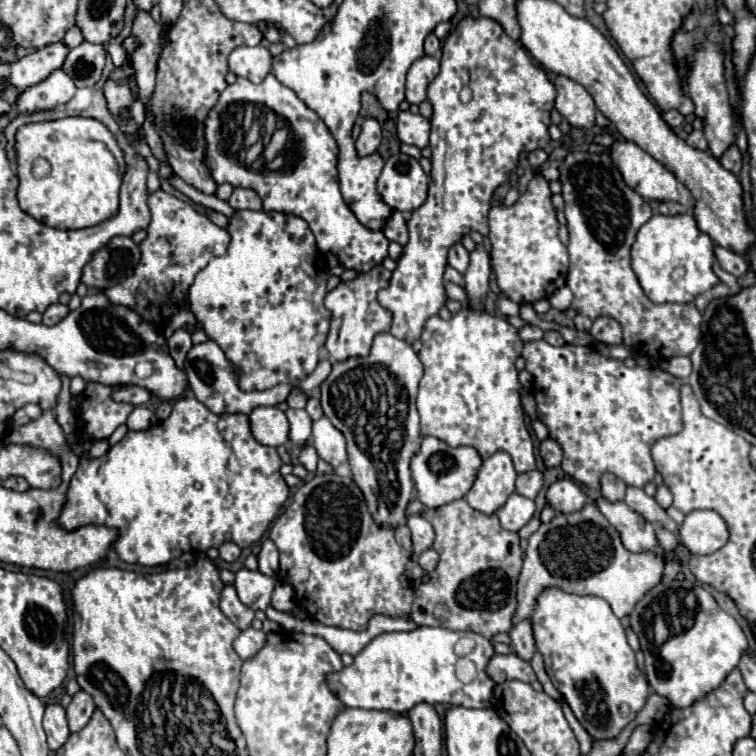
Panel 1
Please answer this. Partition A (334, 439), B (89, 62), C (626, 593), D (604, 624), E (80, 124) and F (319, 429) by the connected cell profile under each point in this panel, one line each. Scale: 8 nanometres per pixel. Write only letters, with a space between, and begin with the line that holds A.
A F
B
C
D
E

